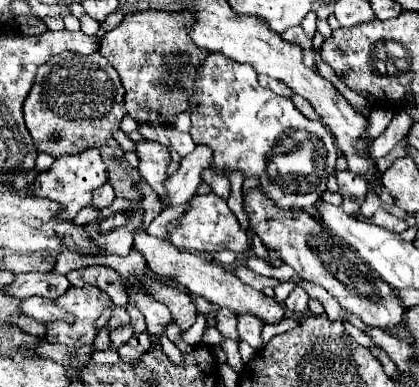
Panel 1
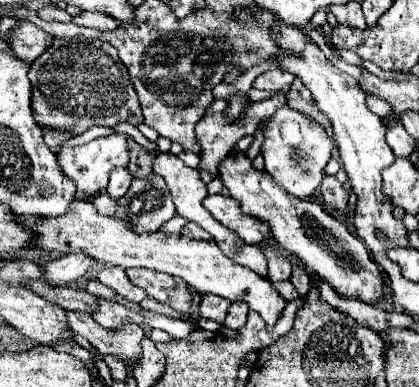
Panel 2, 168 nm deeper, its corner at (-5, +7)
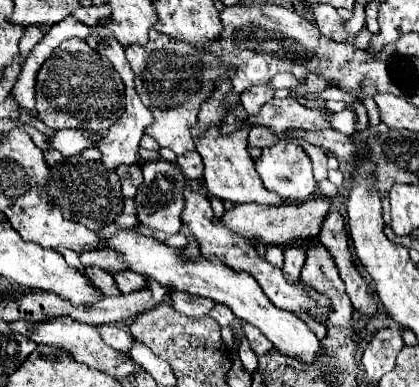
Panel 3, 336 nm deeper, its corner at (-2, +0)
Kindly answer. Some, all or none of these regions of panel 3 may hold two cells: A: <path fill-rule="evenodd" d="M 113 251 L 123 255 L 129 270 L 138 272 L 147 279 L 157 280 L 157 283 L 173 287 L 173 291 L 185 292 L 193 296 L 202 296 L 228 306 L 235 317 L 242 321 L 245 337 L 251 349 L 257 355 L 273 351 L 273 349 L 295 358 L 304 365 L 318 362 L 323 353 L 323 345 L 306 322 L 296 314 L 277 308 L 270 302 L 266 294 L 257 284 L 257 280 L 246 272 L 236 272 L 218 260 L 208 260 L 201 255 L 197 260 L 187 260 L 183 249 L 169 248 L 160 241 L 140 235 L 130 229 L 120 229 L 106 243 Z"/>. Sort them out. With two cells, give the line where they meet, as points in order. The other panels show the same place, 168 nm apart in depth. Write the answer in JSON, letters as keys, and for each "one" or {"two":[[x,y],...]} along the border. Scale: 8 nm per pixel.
{"A":{"two":[[243,321],[249,322],[254,326],[273,348]]}}

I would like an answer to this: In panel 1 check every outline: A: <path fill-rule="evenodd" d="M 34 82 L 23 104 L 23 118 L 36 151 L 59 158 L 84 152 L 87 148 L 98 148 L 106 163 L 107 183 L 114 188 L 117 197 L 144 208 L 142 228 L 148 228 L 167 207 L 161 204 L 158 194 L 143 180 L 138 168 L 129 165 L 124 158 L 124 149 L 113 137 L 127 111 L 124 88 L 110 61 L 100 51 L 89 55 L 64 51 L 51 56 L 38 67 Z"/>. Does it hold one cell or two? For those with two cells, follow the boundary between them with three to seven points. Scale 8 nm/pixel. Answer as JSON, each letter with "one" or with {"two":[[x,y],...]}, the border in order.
{"A":"one"}

